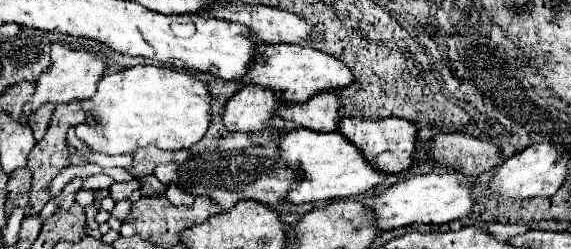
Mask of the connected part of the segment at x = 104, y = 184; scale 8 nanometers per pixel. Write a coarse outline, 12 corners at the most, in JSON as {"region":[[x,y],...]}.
{"region":[[96,174],[83,181],[84,190],[109,189],[114,180]]}

